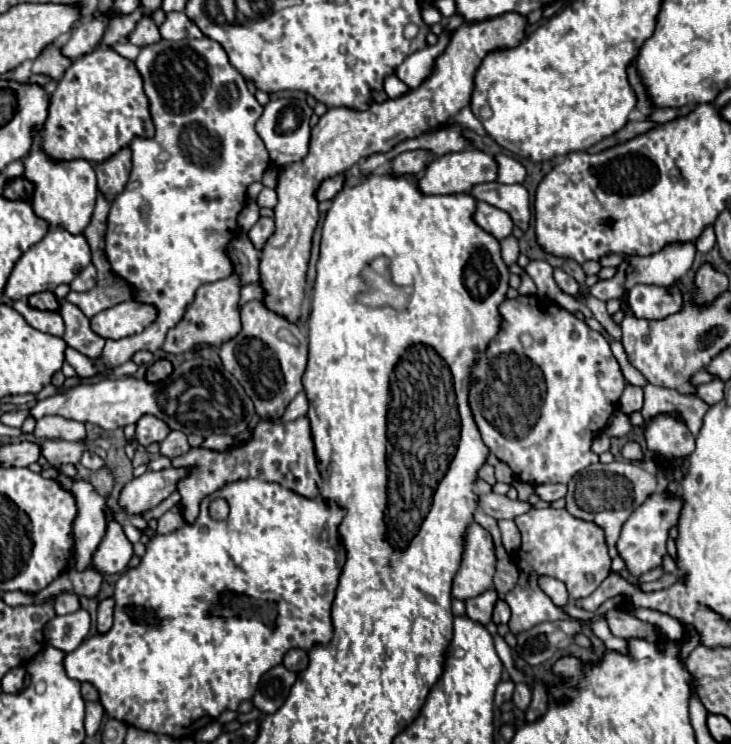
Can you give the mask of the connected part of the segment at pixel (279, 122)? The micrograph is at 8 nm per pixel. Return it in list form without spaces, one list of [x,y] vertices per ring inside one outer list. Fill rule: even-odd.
[[[274,99],[264,107],[264,113],[256,125],[258,135],[262,137],[270,159],[276,165],[288,165],[294,161],[300,161],[308,153],[308,141],[310,141],[310,115],[314,111],[306,105],[300,103],[296,107],[290,107],[290,99]]]

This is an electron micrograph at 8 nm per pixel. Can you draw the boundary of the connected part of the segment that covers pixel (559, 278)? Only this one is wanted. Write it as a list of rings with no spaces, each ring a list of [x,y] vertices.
[[[554,269],[554,279],[556,279],[558,287],[568,295],[576,295],[580,291],[580,285],[576,283],[576,279],[570,277],[568,273],[564,273],[562,269]]]

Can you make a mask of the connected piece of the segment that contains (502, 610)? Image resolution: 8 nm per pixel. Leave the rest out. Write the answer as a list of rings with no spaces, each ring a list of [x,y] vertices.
[[[498,601],[494,607],[494,623],[508,623],[510,619],[510,607],[506,605],[506,601]]]

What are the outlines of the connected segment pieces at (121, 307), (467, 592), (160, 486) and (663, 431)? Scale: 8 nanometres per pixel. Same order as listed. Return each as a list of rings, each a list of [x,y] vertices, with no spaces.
[[[124,301],[92,317],[92,331],[104,339],[122,339],[140,333],[156,317],[154,307],[136,301]]]
[[[472,521],[464,535],[464,553],[458,567],[458,573],[454,575],[454,597],[456,599],[470,599],[478,593],[492,587],[494,577],[494,543],[492,535]]]
[[[168,467],[162,471],[146,471],[132,479],[120,493],[120,505],[126,513],[146,513],[148,509],[162,503],[178,487],[178,481],[190,473],[188,467]]]
[[[636,412],[629,417],[633,426],[644,427],[650,451],[662,453],[662,457],[688,457],[694,451],[694,435],[688,431],[686,423],[674,415],[658,413],[645,419]]]

